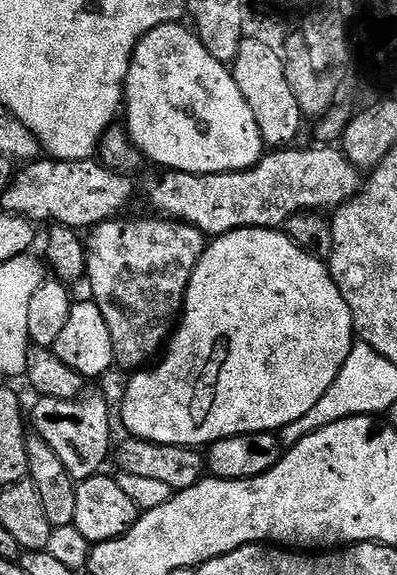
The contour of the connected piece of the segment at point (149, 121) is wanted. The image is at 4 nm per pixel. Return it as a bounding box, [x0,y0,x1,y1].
[124,23,264,174]

